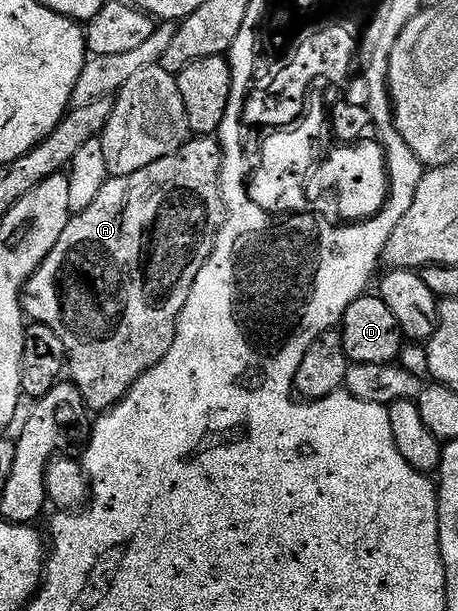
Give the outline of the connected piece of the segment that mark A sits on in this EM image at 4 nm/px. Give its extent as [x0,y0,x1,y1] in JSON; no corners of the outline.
[22,138,226,414]

